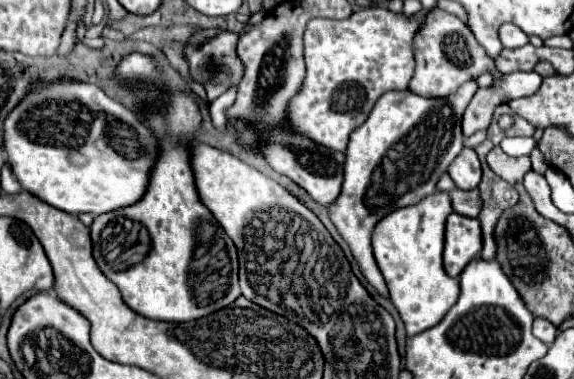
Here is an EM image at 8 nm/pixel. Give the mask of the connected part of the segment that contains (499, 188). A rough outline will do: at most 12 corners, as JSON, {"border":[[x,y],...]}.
{"border":[[491,140],[475,148],[483,164],[481,258],[495,256],[493,228],[517,202],[517,190],[485,162]]}

